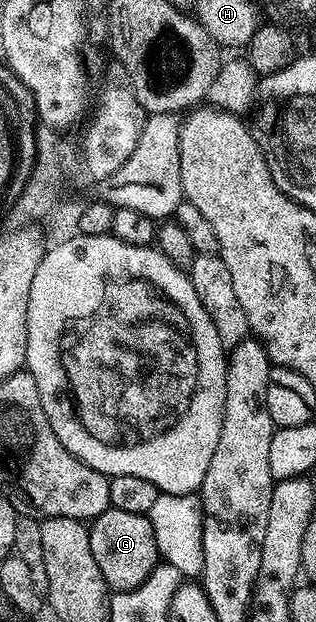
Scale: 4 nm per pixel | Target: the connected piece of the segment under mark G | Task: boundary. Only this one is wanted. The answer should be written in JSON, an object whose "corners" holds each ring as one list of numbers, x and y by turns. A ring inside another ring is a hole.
{"corners":[[110,507,91,522,88,534,90,551,94,551,98,571,102,571,104,582,113,590,137,589,155,571,161,560,154,539,154,527,147,515,130,515,130,511]]}

